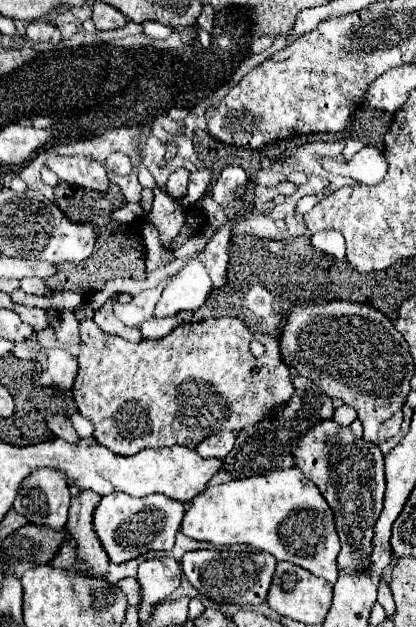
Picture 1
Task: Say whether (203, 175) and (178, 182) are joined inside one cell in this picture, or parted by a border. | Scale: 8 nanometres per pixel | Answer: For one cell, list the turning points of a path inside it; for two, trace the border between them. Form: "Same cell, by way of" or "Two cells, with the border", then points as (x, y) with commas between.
Two cells, with the border (181, 200), (185, 197), (185, 194), (187, 193), (189, 176), (191, 173)

